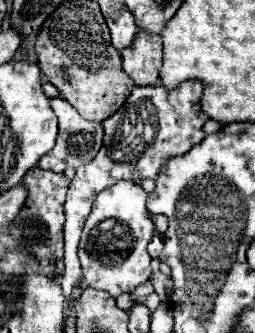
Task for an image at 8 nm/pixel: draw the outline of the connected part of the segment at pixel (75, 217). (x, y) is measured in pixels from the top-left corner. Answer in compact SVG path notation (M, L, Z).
M198 80L182 82L178 88L168 90L164 86L136 86L128 96L126 104L114 116L102 122L104 126L104 146L92 162L76 170L66 196L66 224L64 224L64 274L58 278L66 304L64 316L70 316L70 300L74 288L84 286L82 266L78 260L78 240L86 218L92 210L96 196L120 180L140 182L144 178L158 178L162 166L178 154L188 152L192 144L198 144L206 134L202 132L208 116L200 112L202 84Z

